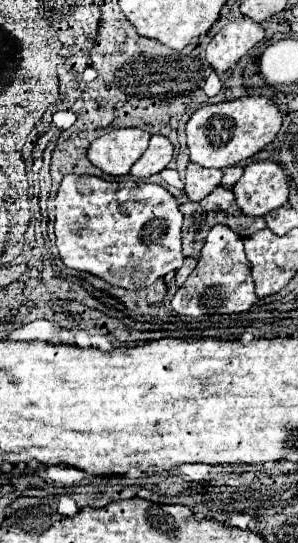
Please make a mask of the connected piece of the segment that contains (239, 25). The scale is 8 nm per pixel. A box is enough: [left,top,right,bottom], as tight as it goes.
[205,18,263,74]

